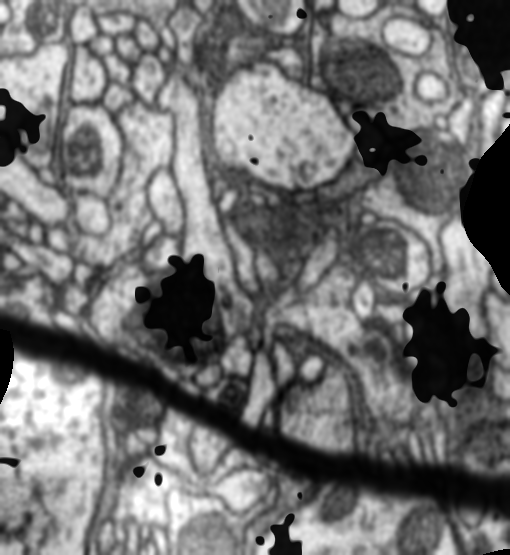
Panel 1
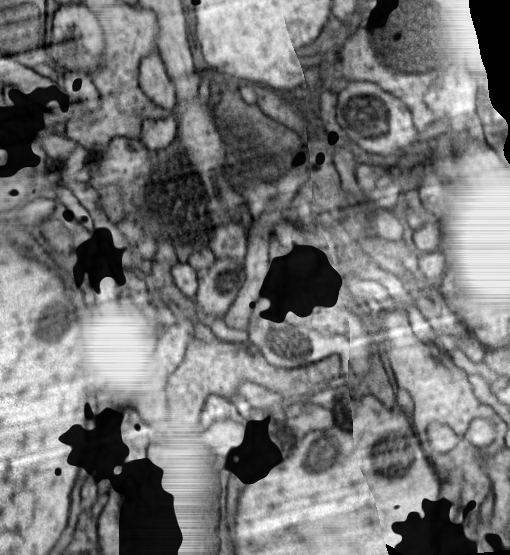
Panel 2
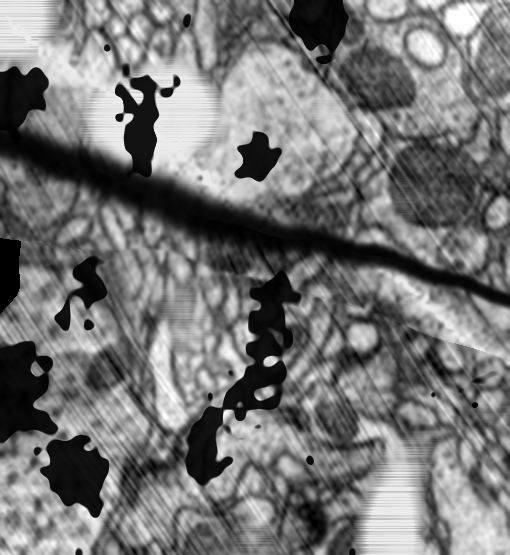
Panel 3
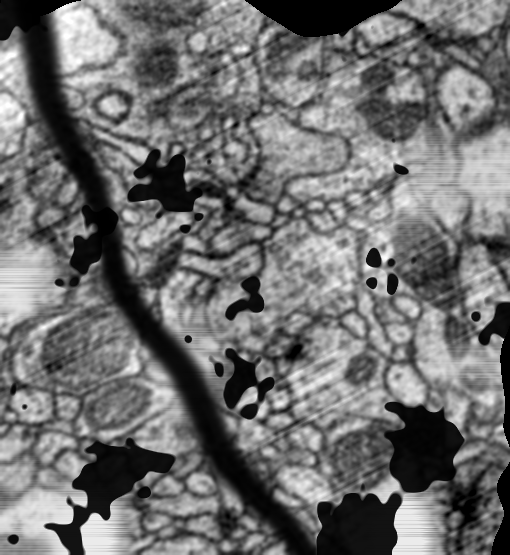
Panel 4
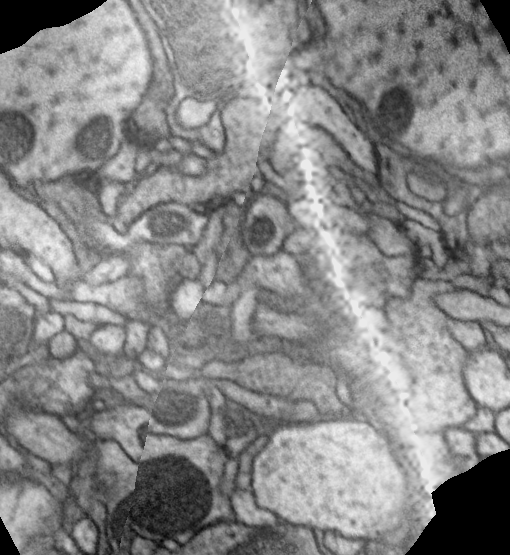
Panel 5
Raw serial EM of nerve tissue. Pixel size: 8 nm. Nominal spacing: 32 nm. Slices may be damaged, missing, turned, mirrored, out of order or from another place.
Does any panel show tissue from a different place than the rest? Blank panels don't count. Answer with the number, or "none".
4

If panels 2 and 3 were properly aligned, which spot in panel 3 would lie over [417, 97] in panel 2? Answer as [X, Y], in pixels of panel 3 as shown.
[430, 249]

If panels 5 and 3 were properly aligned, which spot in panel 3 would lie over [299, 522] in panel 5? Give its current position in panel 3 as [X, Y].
[332, 92]

